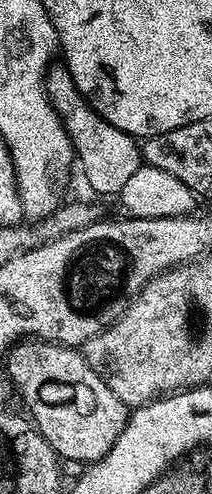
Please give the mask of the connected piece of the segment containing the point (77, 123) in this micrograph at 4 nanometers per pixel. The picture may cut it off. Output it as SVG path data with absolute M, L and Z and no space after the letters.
M53 63L47 69L44 86L46 96L52 102L70 141L73 142L75 159L87 184L98 194L119 195L130 177L142 165L139 141L112 126L91 107L89 101L82 97L65 63Z

